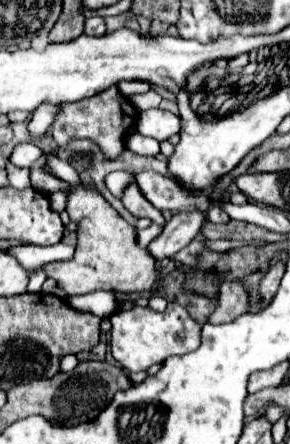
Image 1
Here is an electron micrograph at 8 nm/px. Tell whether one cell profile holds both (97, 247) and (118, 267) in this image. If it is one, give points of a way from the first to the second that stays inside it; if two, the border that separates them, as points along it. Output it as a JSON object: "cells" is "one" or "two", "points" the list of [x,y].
{"cells":"one","points":[[110,257]]}

